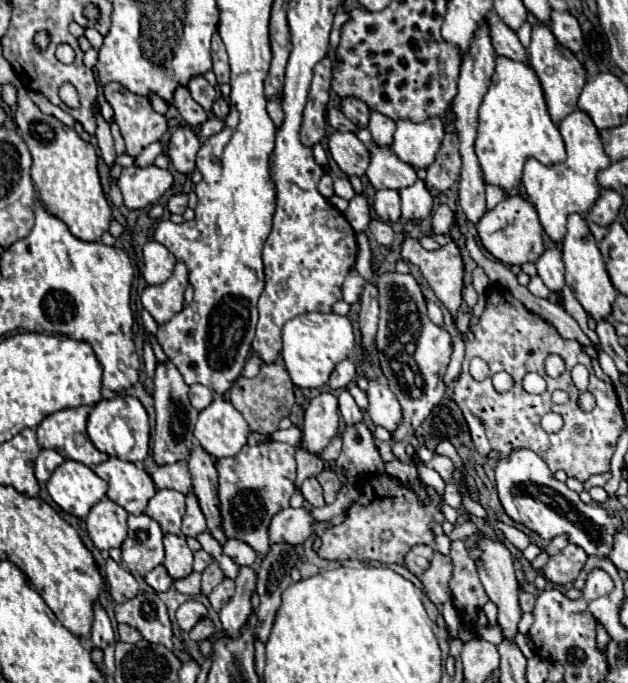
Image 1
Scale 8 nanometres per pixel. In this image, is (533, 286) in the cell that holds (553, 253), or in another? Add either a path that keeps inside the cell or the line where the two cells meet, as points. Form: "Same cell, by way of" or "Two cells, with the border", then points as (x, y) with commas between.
Two cells, with the border (537, 275), (541, 277), (541, 280), (543, 280), (545, 286), (547, 286), (547, 288), (549, 288), (549, 290), (551, 290), (552, 293)

